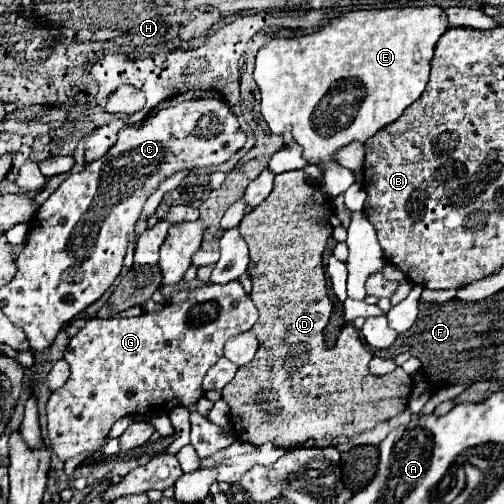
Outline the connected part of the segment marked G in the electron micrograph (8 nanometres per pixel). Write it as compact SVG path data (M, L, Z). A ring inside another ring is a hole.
M228 282L228 284L206 284L192 290L176 292L160 312L144 312L136 318L92 318L76 332L76 336L70 338L64 360L70 364L70 378L66 384L52 392L46 404L46 418L48 418L48 438L50 448L60 460L68 460L80 454L92 456L104 442L106 434L110 432L112 424L120 416L158 416L168 414L176 406L190 408L190 444L194 446L196 454L200 458L206 458L226 446L230 446L236 438L234 436L222 436L220 428L212 424L206 416L200 416L192 404L204 396L202 392L202 376L206 370L218 362L222 356L224 344L242 334L248 332L254 322L258 320L258 310L250 296L244 292L242 284Z

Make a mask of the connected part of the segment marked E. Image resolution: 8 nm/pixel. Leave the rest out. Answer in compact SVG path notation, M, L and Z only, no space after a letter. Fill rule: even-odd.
M438 6L356 10L332 20L314 34L272 40L260 48L254 80L262 94L262 116L272 132L290 132L302 146L302 158L324 172L324 196L340 196L354 184L354 174L342 168L334 154L350 142L366 142L366 138L396 122L404 110L420 98L428 82L434 46L446 28L446 14Z

